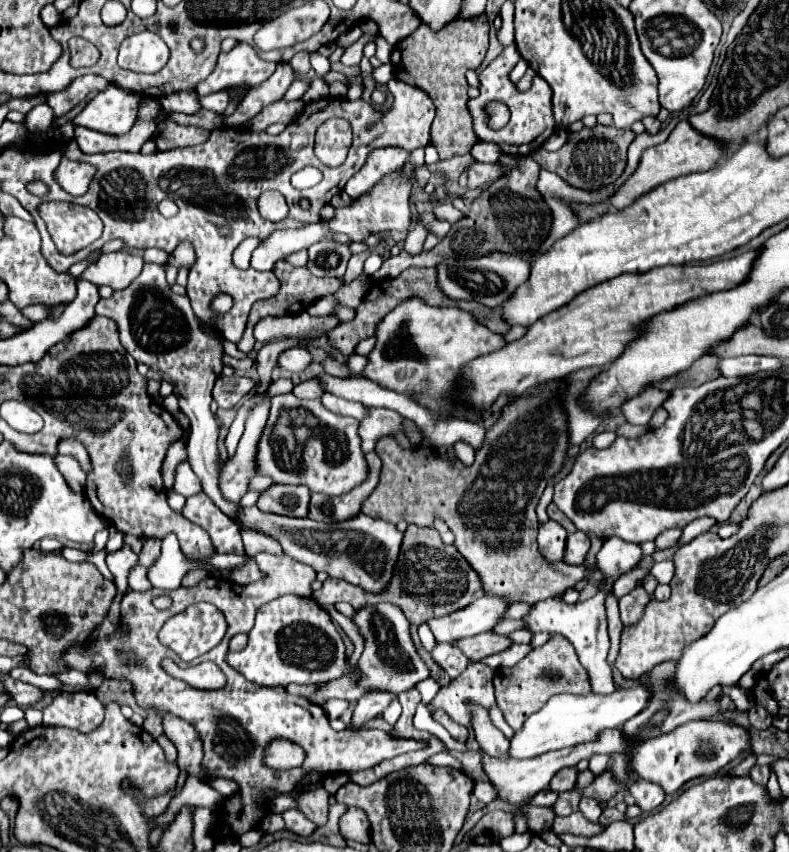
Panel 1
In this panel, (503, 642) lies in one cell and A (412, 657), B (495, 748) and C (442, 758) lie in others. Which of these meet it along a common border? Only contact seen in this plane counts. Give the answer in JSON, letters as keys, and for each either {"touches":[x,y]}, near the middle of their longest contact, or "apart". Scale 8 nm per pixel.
{"A":"apart","B":"apart","C":"apart"}

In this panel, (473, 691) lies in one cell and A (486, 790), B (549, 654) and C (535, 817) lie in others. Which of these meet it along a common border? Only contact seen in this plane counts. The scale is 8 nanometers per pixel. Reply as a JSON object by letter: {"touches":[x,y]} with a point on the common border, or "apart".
{"A":"apart","B":{"touches":[493,689]},"C":"apart"}

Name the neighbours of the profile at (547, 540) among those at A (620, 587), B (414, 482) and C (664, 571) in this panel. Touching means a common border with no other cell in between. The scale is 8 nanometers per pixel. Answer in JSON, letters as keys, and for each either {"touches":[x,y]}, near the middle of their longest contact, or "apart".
{"A":"apart","B":{"touches":[540,552]},"C":"apart"}

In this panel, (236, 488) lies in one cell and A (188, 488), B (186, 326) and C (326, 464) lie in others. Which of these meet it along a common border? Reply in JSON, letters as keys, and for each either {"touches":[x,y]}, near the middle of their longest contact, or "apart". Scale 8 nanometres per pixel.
{"A":"apart","B":{"touches":[220,488]},"C":{"touches":[262,432]}}

